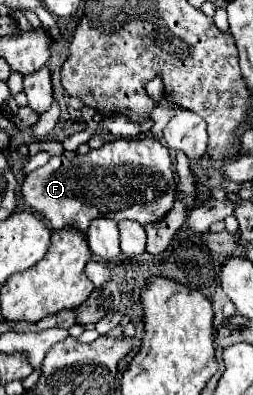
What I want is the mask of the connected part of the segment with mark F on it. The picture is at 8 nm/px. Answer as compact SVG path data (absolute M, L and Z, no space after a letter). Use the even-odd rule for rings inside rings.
M112 139L78 159L50 157L44 167L28 173L20 197L40 213L52 229L78 223L86 231L96 217L114 221L134 219L140 225L160 221L174 205L174 173L170 169L170 153L158 139Z

